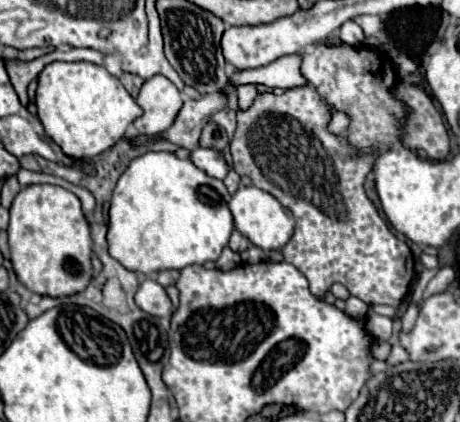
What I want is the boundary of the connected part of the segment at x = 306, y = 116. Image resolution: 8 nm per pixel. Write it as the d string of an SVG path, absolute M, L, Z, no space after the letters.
M294 87L294 89L288 89L284 91L282 95L272 95L272 93L264 93L264 95L258 95L254 105L248 109L248 111L238 111L238 129L234 133L234 139L230 141L230 151L232 151L232 161L234 161L234 171L238 175L248 175L252 179L252 185L256 185L258 189L274 195L284 207L288 207L294 217L296 217L296 231L292 235L292 239L282 247L282 253L284 253L284 261L294 265L310 283L310 293L316 297L316 299L324 299L324 295L330 291L330 287L334 283L342 283L350 295L362 299L364 303L368 305L392 305L392 307L398 307L402 303L402 299L406 297L408 293L408 287L410 287L410 281L414 277L414 257L412 257L412 251L408 249L408 245L400 239L396 239L386 221L378 215L374 203L366 197L366 191L364 191L364 181L366 181L366 175L372 171L372 165L376 163L376 155L374 153L368 153L368 155L360 155L360 151L350 145L348 141L342 141L340 137L332 135L328 131L328 123L332 119L332 107L320 97L320 93L316 91L316 87Z

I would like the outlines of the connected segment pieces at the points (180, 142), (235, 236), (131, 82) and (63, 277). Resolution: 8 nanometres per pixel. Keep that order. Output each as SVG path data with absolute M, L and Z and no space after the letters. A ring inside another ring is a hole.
M224 89L202 95L200 99L186 99L172 127L166 129L160 137L190 151L196 149L202 127L210 121L214 113L224 109L226 103L228 103L228 93Z
M234 231L234 233L232 233L232 237L230 237L228 247L230 247L232 251L236 251L236 253L242 253L242 251L248 247L248 239L246 239L244 235L240 235L238 231Z
M122 73L120 83L126 87L126 91L128 91L132 97L136 97L136 95L138 95L138 91L140 91L140 85L142 85L144 81L142 81L138 75L132 75L132 73Z
M28 185L10 205L8 243L18 281L38 295L64 297L84 291L92 279L92 237L80 199L56 185Z

